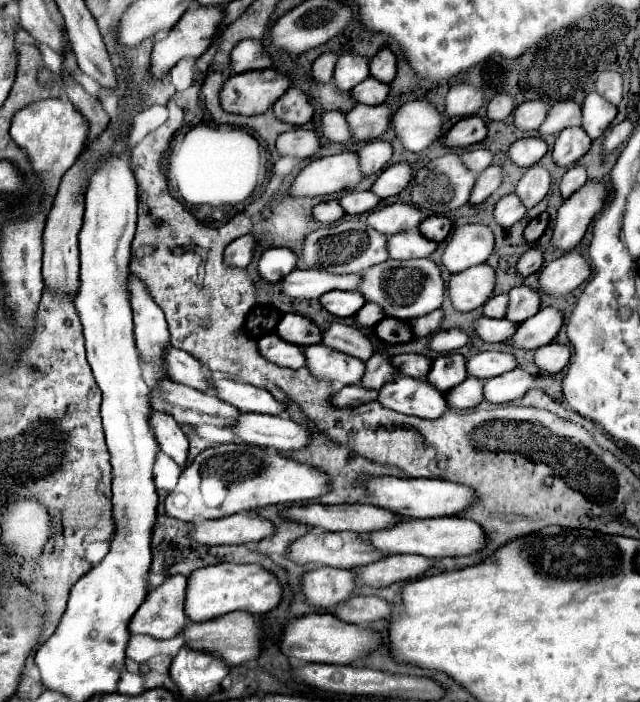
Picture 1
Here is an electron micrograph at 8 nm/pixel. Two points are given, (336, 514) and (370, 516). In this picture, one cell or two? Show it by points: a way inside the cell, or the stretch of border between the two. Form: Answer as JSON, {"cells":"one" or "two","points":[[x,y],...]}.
{"cells":"one","points":[[353,517]]}

